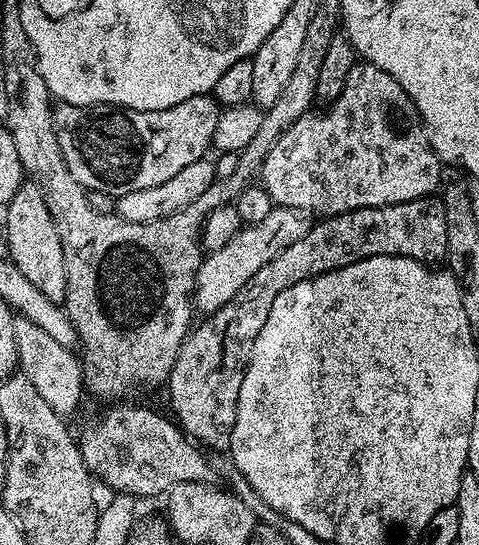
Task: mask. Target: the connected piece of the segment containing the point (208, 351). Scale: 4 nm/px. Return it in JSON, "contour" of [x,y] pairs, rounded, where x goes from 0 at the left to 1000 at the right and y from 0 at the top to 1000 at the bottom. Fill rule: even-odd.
{"contour":[[[919,361],[868,363],[833,374],[806,378],[768,378],[741,382],[733,389],[701,393],[689,400],[670,400],[656,406],[645,417],[641,433],[614,437],[608,455],[591,455],[566,484],[549,484],[541,499],[516,523],[482,550],[474,550],[461,565],[401,600],[386,615],[386,628],[365,653],[365,668],[357,675],[349,695],[353,708],[353,745],[359,765],[372,782],[386,791],[401,809],[422,820],[453,826],[445,829],[476,828],[482,815],[482,793],[491,785],[491,756],[499,741],[499,712],[507,705],[511,677],[524,653],[524,639],[532,631],[532,617],[541,617],[541,602],[557,587],[557,572],[566,572],[566,558],[574,558],[574,543],[608,521],[624,521],[635,510],[656,510],[693,495],[716,492],[724,484],[741,484],[775,470],[850,470],[889,484],[912,484],[929,473],[933,462],[933,396],[929,376]]]}

